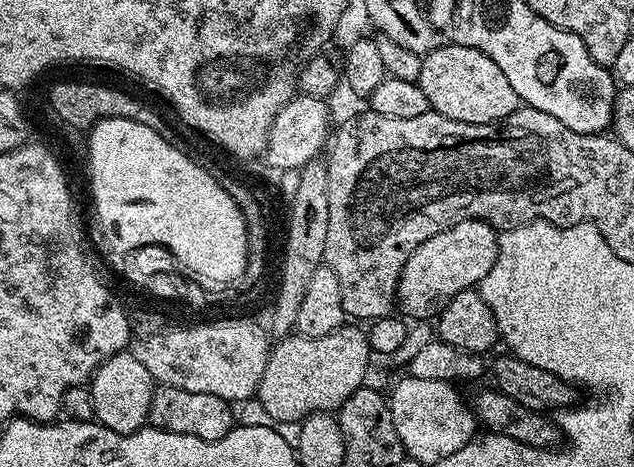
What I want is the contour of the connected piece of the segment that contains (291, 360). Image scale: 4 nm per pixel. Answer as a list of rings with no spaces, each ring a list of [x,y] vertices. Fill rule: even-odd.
[[[343,327],[334,333],[323,337],[304,337],[291,335],[281,338],[271,348],[270,358],[264,367],[264,375],[258,384],[256,400],[264,403],[264,411],[268,411],[271,422],[297,421],[313,413],[328,413],[341,409],[344,402],[351,397],[356,390],[367,384],[366,372],[370,369],[370,357],[372,350],[370,338],[365,332],[358,329]]]

